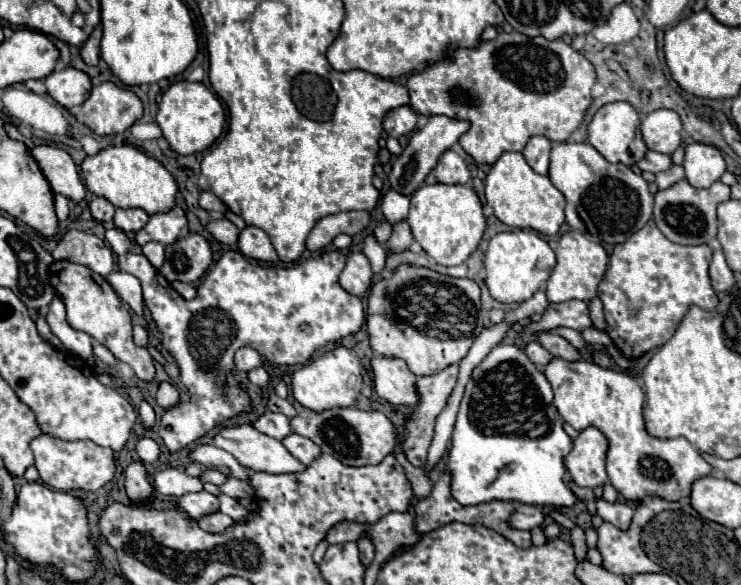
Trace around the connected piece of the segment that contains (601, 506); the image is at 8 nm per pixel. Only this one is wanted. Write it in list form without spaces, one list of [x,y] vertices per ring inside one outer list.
[[[596,499],[596,507],[598,507],[598,515],[602,517],[602,521],[626,531],[630,527],[634,509],[628,503],[606,503],[604,499]]]

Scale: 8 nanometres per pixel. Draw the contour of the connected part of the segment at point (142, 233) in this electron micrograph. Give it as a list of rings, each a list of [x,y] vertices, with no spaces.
[[[174,207],[168,213],[152,215],[148,225],[140,229],[134,237],[138,245],[146,245],[148,241],[158,241],[162,245],[172,245],[176,243],[184,233],[186,233],[186,215],[180,207]]]

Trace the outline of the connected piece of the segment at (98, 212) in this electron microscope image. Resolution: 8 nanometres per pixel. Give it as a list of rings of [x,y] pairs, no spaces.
[[[96,197],[96,199],[90,203],[90,211],[92,211],[92,217],[94,217],[96,221],[104,223],[104,221],[112,221],[116,207],[114,207],[108,199]]]

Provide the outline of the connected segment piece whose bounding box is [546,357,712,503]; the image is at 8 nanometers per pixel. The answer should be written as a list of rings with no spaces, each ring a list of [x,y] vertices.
[[[554,357],[546,365],[546,377],[554,391],[554,405],[576,431],[598,427],[608,439],[606,473],[612,487],[626,499],[640,503],[648,495],[666,501],[690,497],[694,481],[712,473],[700,451],[684,437],[656,439],[644,429],[644,391],[634,377],[624,371],[604,369],[590,361],[564,361]]]

